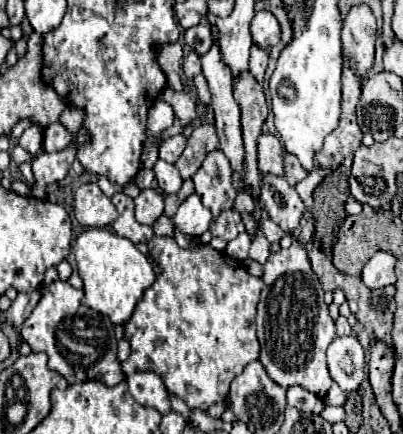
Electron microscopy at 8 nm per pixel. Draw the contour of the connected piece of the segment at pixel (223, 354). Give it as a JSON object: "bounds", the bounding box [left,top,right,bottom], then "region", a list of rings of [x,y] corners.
{"bounds":[122,236,264,410],"region":[[[154,236],[148,242],[148,250],[162,268],[162,274],[144,292],[132,318],[124,326],[124,336],[132,346],[132,354],[122,362],[122,370],[124,374],[132,374],[136,370],[156,372],[164,380],[168,392],[182,398],[190,408],[208,410],[210,404],[220,402],[228,394],[232,378],[238,376],[248,362],[258,358],[260,346],[254,318],[264,282],[262,278],[248,274],[238,260],[212,250],[210,244],[198,244],[184,250],[174,238]]]}

